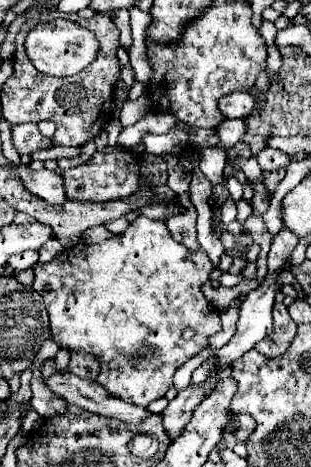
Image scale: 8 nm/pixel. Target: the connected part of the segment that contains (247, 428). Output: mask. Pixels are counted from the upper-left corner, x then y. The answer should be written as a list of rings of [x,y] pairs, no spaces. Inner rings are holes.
[[[241,414],[239,420],[237,420],[237,432],[233,432],[233,436],[241,442],[247,440],[247,436],[253,432],[253,426],[255,426],[255,420],[249,416],[249,414]]]

